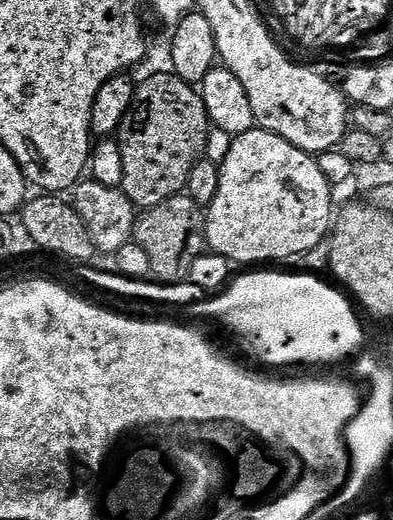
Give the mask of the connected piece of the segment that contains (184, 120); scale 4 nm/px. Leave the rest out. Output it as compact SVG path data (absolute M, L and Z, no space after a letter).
M174 73L153 75L136 84L133 104L130 105L119 128L119 150L123 161L121 190L138 209L148 209L167 201L172 195L182 194L188 185L192 169L206 153L211 122L202 99L202 92L194 84Z

